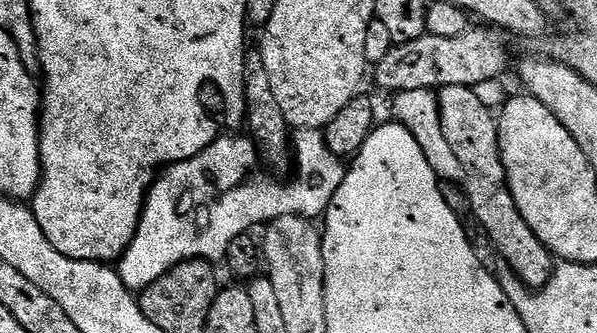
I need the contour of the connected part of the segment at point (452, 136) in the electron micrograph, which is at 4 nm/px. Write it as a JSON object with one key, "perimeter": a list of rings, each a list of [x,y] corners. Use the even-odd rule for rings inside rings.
{"perimeter":[[[470,87],[439,88],[438,100],[440,102],[442,133],[446,133],[446,142],[450,144],[450,150],[454,152],[454,157],[458,157],[458,165],[462,165],[464,170],[462,179],[464,195],[468,198],[468,207],[472,210],[477,225],[484,230],[484,235],[492,242],[493,249],[504,258],[503,266],[511,271],[525,287],[529,289],[543,287],[553,273],[554,256],[552,252],[544,248],[542,241],[538,241],[538,237],[534,237],[530,225],[526,225],[526,221],[522,221],[522,215],[518,213],[512,195],[508,192],[504,166],[500,160],[500,142],[496,133],[497,116],[494,114],[493,108],[482,105],[482,101],[478,101],[478,97],[474,97]]]}

